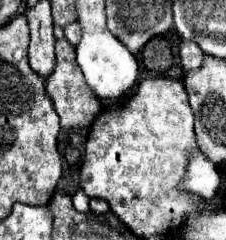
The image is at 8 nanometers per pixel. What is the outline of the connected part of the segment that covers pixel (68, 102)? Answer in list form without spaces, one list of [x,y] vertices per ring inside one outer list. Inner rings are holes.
[[[64,38],[56,40],[56,66],[54,66],[54,72],[46,78],[46,92],[52,98],[54,108],[60,116],[60,126],[64,126],[64,128],[78,130],[82,126],[90,126],[90,122],[100,112],[98,98],[94,96],[94,92],[90,92],[86,80],[82,80],[82,70],[78,68],[78,62],[74,56],[74,46]]]

